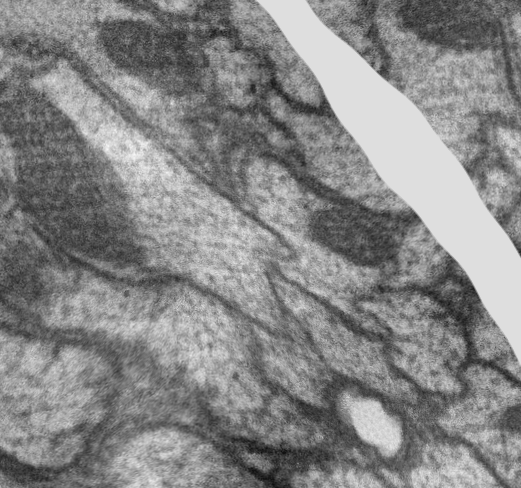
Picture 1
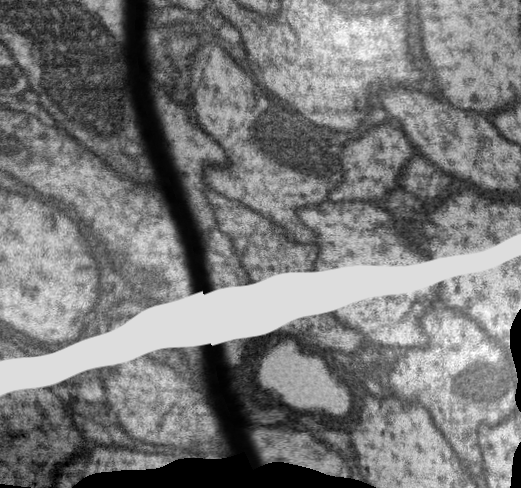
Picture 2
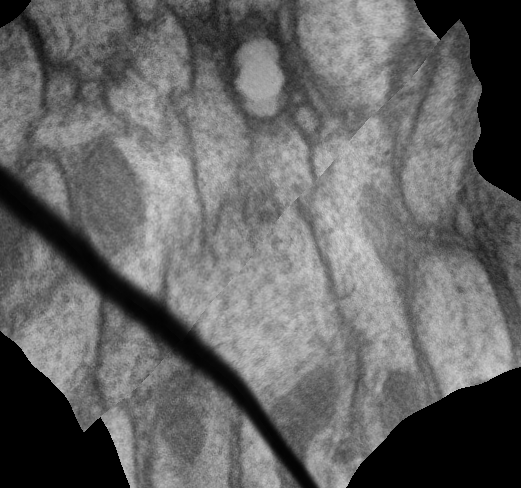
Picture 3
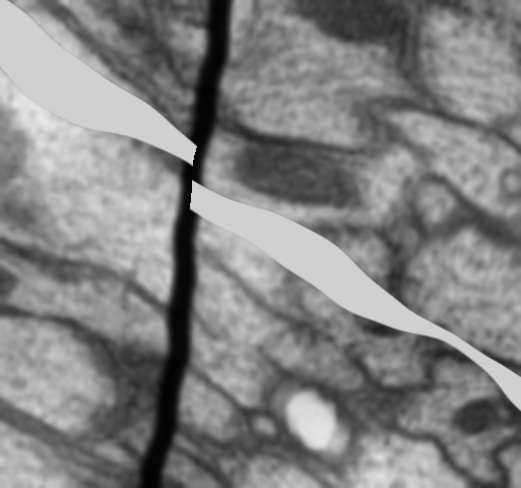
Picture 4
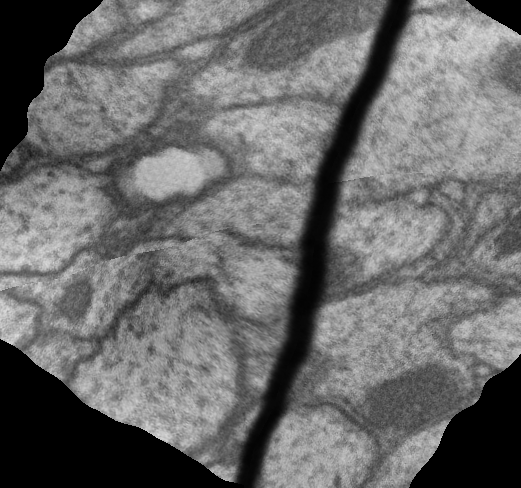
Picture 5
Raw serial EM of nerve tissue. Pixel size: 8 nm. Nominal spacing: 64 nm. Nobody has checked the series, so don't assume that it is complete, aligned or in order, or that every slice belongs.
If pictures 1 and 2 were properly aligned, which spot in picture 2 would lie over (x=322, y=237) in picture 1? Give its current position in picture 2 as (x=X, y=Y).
(x=274, y=150)

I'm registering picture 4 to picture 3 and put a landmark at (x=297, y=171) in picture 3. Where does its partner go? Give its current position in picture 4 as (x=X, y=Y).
(x=230, y=378)

